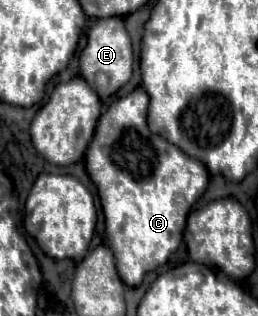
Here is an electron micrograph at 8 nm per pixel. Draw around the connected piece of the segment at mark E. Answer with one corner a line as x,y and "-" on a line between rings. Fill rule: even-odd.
102,18
98,20
90,32
88,32
88,44
80,54
80,74
82,78
88,82
88,86
92,86
92,90
96,90
96,94
106,100
108,96
112,96
118,88
122,88
130,76
132,76
132,44
130,44
130,36
124,28
124,20
122,18

